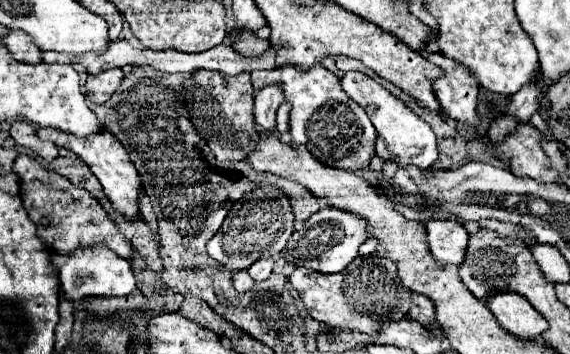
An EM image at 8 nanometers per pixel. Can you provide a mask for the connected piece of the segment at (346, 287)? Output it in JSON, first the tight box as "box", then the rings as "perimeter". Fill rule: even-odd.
{"box":[287,253,413,337],"perimeter":[[[377,253],[357,255],[347,269],[333,275],[295,267],[287,279],[301,293],[303,303],[313,319],[343,331],[359,331],[377,337],[385,321],[401,321],[411,309],[413,291],[399,281],[397,263],[391,259],[381,259]]]}

